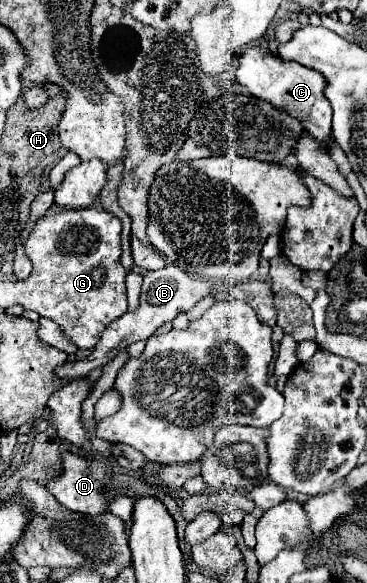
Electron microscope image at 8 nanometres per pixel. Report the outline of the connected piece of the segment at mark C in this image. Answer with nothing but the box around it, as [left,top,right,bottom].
[237,48,333,148]

